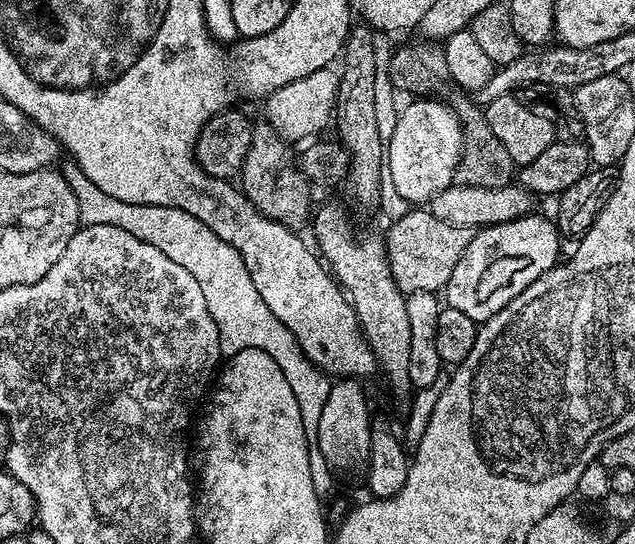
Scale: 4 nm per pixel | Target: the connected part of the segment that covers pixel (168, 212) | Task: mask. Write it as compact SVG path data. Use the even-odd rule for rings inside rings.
M66 161L61 164L62 176L68 181L72 193L78 202L78 221L82 225L116 225L116 229L124 229L124 233L132 233L132 237L140 237L140 241L148 241L148 245L156 245L164 257L172 257L176 265L184 265L192 277L200 285L200 290L204 292L204 301L208 304L208 313L212 313L212 321L216 321L216 329L220 337L220 349L223 356L229 357L240 353L244 349L260 349L284 369L284 377L288 385L292 385L292 393L296 393L296 405L300 405L300 417L304 421L304 433L306 438L314 441L319 428L320 413L323 412L324 405L327 404L332 379L329 374L323 373L310 362L308 356L300 349L300 345L295 341L294 334L284 326L277 317L264 305L260 293L256 293L256 285L252 283L252 277L236 249L228 245L228 241L220 241L208 225L196 221L192 213L184 213L184 209L179 207L165 207L164 205L132 205L128 201L120 201L117 197L112 197L104 193L104 189L99 189L97 185L92 185L88 177L78 168L78 164L73 161Z

